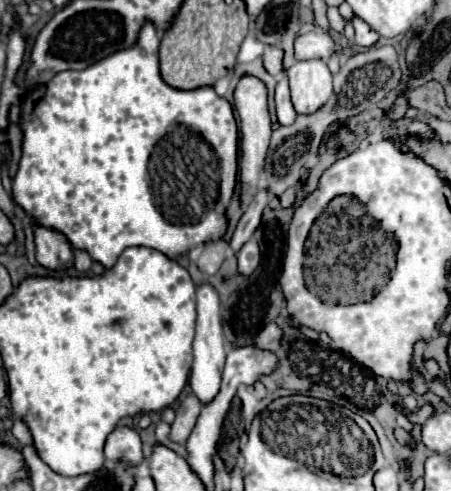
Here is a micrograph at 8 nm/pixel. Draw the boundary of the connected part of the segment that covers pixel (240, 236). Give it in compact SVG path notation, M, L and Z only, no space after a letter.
M266 189L258 191L258 195L254 197L254 201L250 203L250 207L246 209L246 213L242 215L242 219L238 221L236 231L234 231L232 239L230 239L230 247L232 247L234 251L238 251L246 241L252 239L256 227L260 225L260 217L262 217L262 209L266 207L266 201L268 201Z

